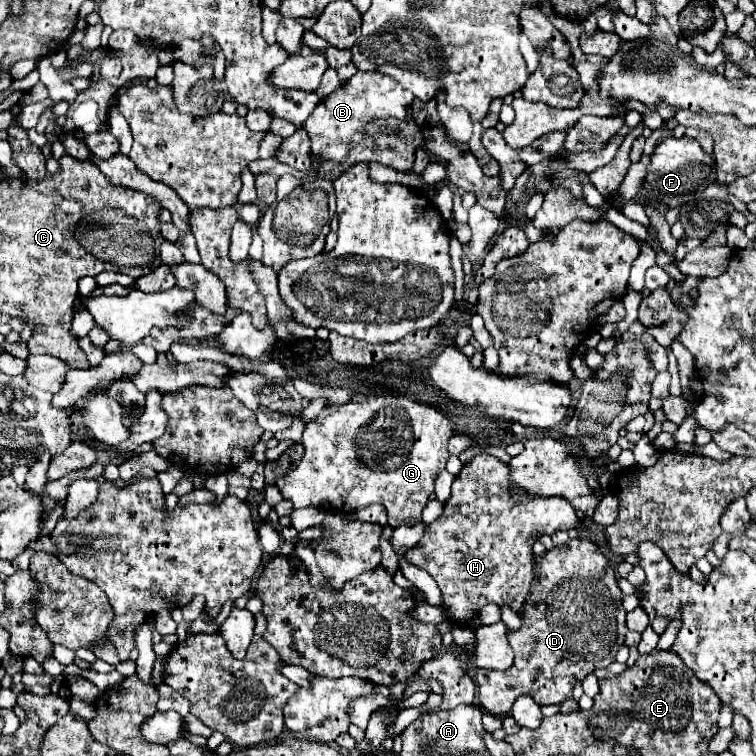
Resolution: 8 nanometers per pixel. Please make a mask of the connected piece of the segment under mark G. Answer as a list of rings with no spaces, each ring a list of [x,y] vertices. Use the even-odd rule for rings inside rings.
[[[357,396],[353,398],[349,404],[343,404],[343,406],[329,406],[325,408],[319,418],[311,424],[307,424],[305,432],[303,432],[303,446],[305,446],[305,454],[301,458],[301,462],[297,464],[297,468],[293,472],[289,472],[285,478],[277,480],[277,486],[281,490],[281,494],[285,496],[285,500],[289,500],[293,504],[293,510],[297,508],[309,508],[309,506],[315,506],[315,508],[323,508],[323,510],[335,510],[335,512],[355,512],[359,508],[365,508],[365,506],[371,506],[371,504],[383,504],[387,514],[389,514],[389,524],[391,528],[397,528],[399,524],[419,524],[421,522],[421,512],[425,508],[425,504],[429,502],[429,496],[433,492],[433,484],[435,484],[435,478],[437,474],[445,468],[445,462],[449,458],[449,452],[447,452],[447,442],[449,438],[453,436],[453,430],[451,430],[451,422],[445,418],[445,414],[425,402],[417,402],[417,400],[411,400],[407,396]]]

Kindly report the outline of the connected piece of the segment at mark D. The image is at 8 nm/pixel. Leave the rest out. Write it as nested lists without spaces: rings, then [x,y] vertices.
[[[587,538],[569,540],[541,556],[539,574],[533,580],[523,612],[521,630],[507,632],[515,652],[513,666],[503,672],[477,668],[475,674],[481,708],[487,708],[497,718],[505,718],[519,696],[531,696],[539,706],[565,702],[577,682],[615,660],[627,634],[615,572],[601,550]]]

